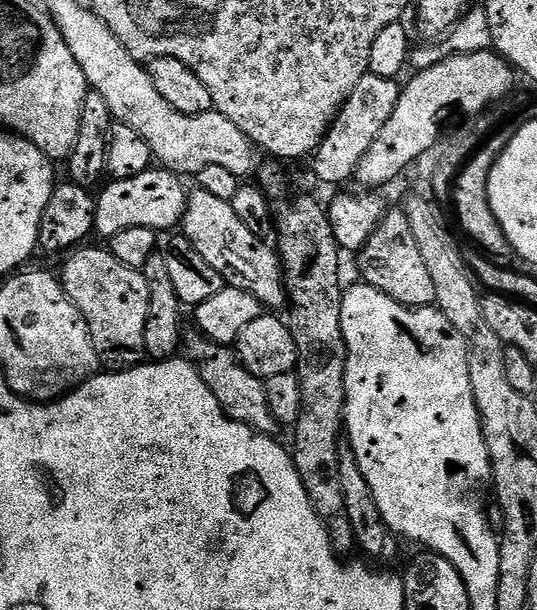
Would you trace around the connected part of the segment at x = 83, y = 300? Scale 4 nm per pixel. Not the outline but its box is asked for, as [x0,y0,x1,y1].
[60,246,150,370]

